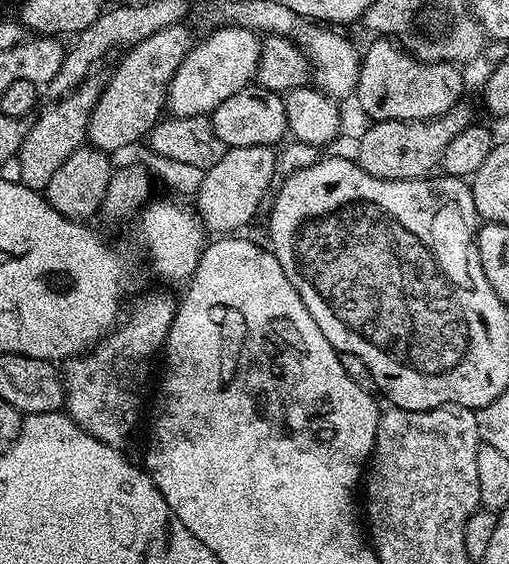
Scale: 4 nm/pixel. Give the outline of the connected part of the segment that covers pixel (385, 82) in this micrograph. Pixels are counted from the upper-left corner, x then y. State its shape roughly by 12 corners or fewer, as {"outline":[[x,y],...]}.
{"outline":[[386,36],[361,55],[370,122],[429,122],[463,101],[457,65]]}

